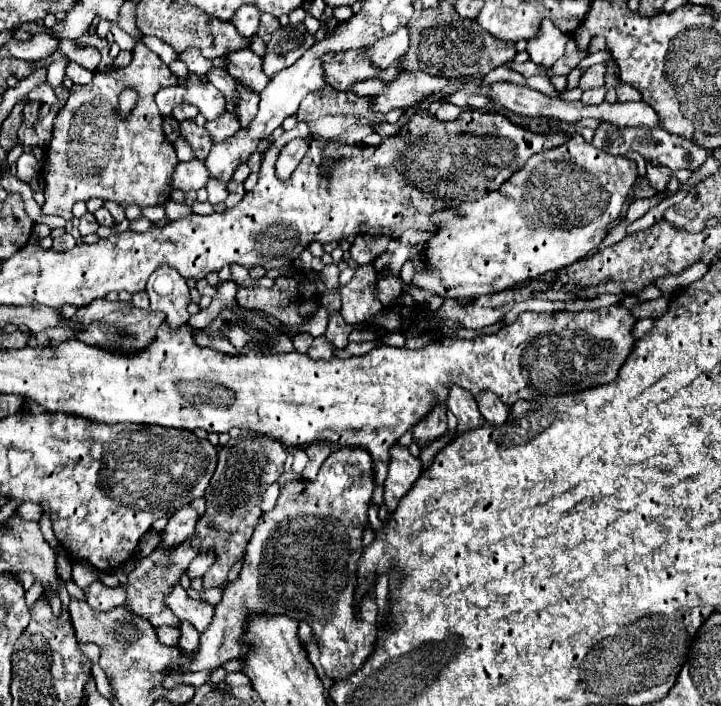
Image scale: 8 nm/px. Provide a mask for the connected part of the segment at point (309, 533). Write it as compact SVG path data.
M339 449L339 451L333 451L325 463L321 465L319 469L319 475L315 481L307 481L307 479L301 479L301 481L291 481L287 483L283 489L281 489L281 495L277 499L277 505L269 511L269 513L263 513L257 527L255 527L255 533L247 545L247 553L245 553L245 561L243 561L243 569L241 569L241 575L235 583L231 583L225 591L225 597L219 605L215 605L215 615L213 615L213 621L211 625L201 633L201 639L199 639L199 649L195 651L195 655L191 655L191 663L189 665L175 665L171 663L171 669L177 669L177 671L205 671L205 669L217 669L221 667L225 661L229 659L239 659L243 657L243 651L247 651L247 647L243 647L239 643L239 637L243 635L243 627L247 625L247 619L249 615L253 613L283 613L283 615L291 615L293 619L297 621L307 621L319 641L319 649L321 649L321 663L323 663L323 669L325 673L331 677L331 679L345 679L349 677L351 673L355 673L361 665L363 665L363 659L367 659L367 655L373 651L373 643L375 643L375 633L377 633L377 603L375 603L375 595L367 595L363 601L361 601L361 619L355 619L355 585L357 585L357 561L361 557L361 551L363 551L363 545L361 545L361 537L363 537L363 529L367 525L367 507L369 507L369 501L371 501L371 495L373 495L373 461L371 461L371 455L363 449Z

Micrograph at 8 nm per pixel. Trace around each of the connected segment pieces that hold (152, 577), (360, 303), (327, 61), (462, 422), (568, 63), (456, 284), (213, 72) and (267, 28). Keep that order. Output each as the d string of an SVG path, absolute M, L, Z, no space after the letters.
M191 539L183 541L181 545L173 547L173 549L165 549L163 545L159 545L149 557L145 559L137 559L135 561L135 569L129 573L125 591L127 591L127 599L123 603L123 607L127 607L131 613L147 619L153 627L163 627L163 625L179 625L179 619L173 615L173 611L169 607L165 607L163 597L167 595L167 591L179 583L181 573L187 569L187 565L195 559L197 551L191 545Z
M361 265L353 279L339 289L343 307L341 307L341 317L349 325L363 325L369 323L381 309L381 301L373 295L373 285L377 281L377 271L373 265Z
M341 51L339 55L323 55L323 77L325 81L339 91L347 91L355 81L375 77L381 69L371 67L359 51Z
M449 385L447 407L457 417L459 433L465 433L465 431L471 431L471 429L477 429L483 425L483 417L479 415L477 403L467 389L463 389L459 385Z
M569 36L563 56L549 69L548 77L553 75L568 75L587 55L588 52L579 52L574 36Z
M581 135L571 137L567 143L535 153L517 173L513 173L497 191L485 193L481 199L461 203L435 211L433 237L425 243L427 271L415 273L411 285L433 291L441 297L477 299L483 295L499 293L519 281L535 279L547 271L559 271L595 249L607 235L607 225L619 219L625 197L637 177L635 161L627 157L613 157L585 143Z
M213 67L207 71L207 81L211 81L227 101L231 101L231 95L235 95L235 79L221 67Z
M261 13L261 23L259 23L259 29L257 29L257 37L261 37L265 43L267 39L271 39L271 35L279 29L279 19L269 15L269 13Z

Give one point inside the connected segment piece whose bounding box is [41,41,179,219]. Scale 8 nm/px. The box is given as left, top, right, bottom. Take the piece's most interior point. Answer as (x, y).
(137, 159)

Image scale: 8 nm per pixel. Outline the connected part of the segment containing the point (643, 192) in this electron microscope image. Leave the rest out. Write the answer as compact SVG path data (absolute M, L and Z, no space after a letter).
M638 176L634 184L633 196L636 199L644 199L654 196L657 191L650 186L647 177Z

